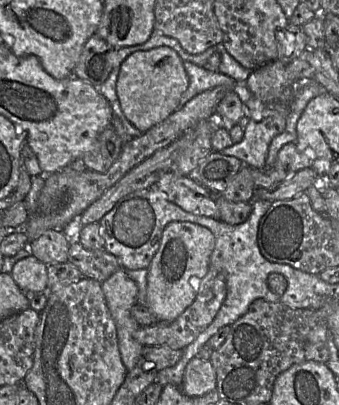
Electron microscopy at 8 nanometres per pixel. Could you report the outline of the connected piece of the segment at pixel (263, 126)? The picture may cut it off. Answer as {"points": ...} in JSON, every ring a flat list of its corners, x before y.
{"points":[[273,115,256,122,248,117,243,121,244,137,241,142,234,143,220,151,224,155,233,156,240,159,249,167,264,169,269,145,273,138,284,131,286,127,286,117,283,115]]}

